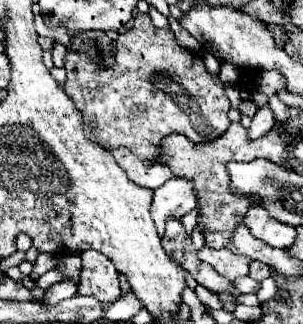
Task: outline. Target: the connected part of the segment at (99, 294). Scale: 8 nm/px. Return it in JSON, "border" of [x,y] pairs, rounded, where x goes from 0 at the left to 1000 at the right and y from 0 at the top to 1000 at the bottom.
{"border":[[[314,772],[267,778],[267,802],[274,802],[274,833],[254,907],[307,914],[340,938],[340,951],[353,951],[399,914],[393,846],[380,821],[366,815],[366,802],[353,802],[333,778]]]}

